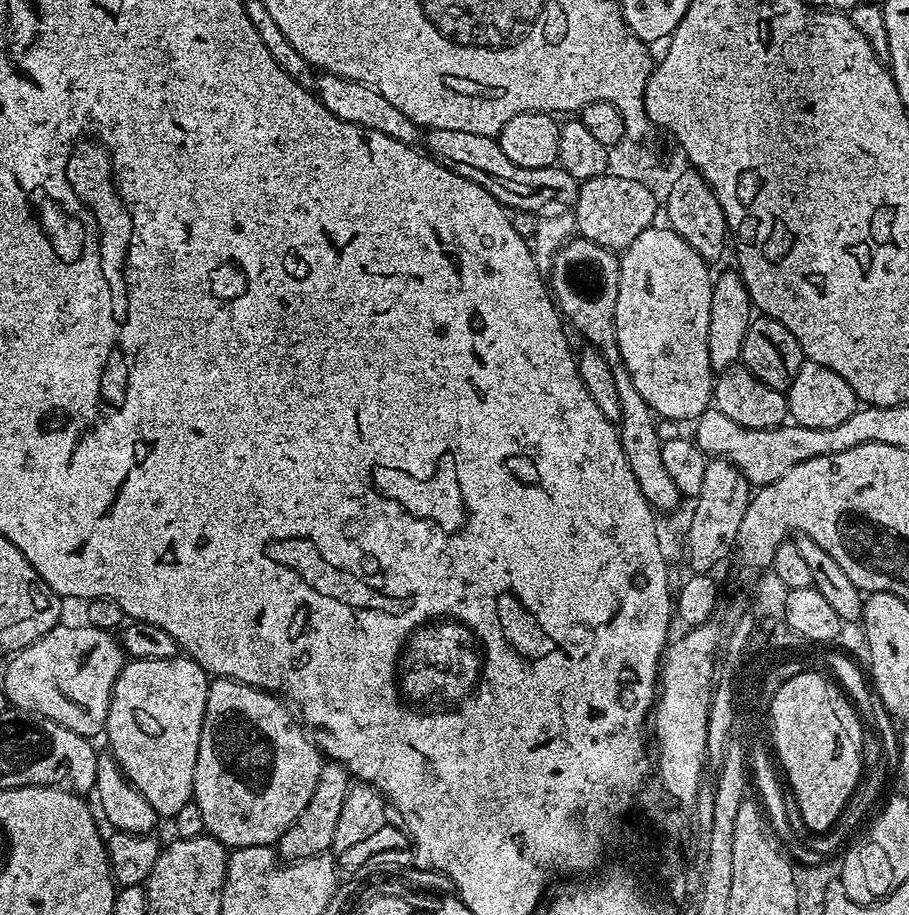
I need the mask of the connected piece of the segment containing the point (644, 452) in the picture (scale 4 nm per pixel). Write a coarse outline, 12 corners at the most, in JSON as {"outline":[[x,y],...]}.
{"outline":[[571,238],[552,260],[563,319],[601,352],[626,462],[653,510],[682,503],[658,417],[616,345],[617,253]]}

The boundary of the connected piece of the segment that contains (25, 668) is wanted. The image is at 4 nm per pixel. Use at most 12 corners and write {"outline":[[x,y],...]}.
{"outline":[[51,628],[3,695],[74,734],[105,731],[126,657],[111,632]]}

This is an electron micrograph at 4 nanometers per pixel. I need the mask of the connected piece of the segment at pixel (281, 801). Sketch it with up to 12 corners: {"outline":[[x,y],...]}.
{"outline":[[209,683],[192,795],[229,850],[275,845],[325,765],[271,691]]}

